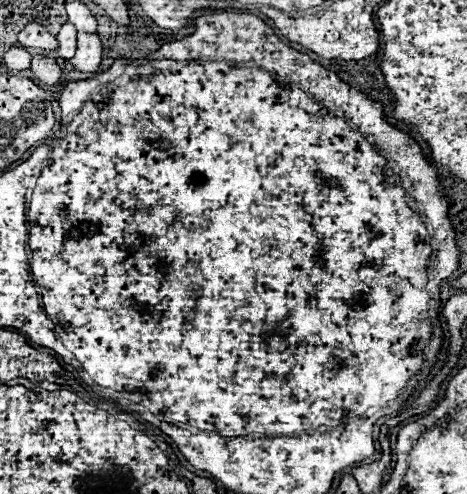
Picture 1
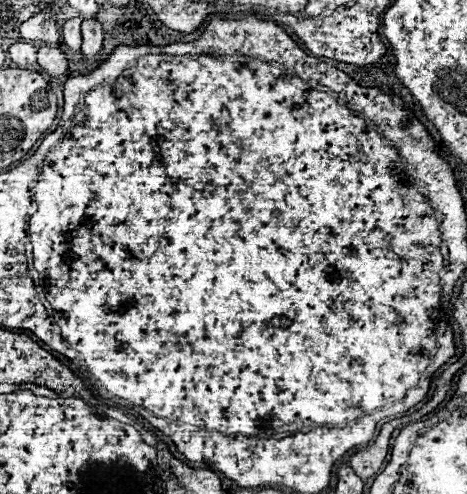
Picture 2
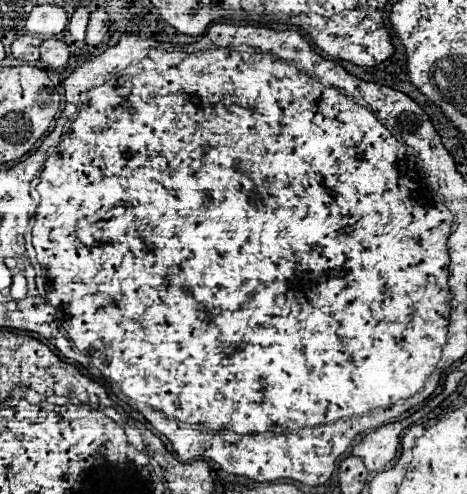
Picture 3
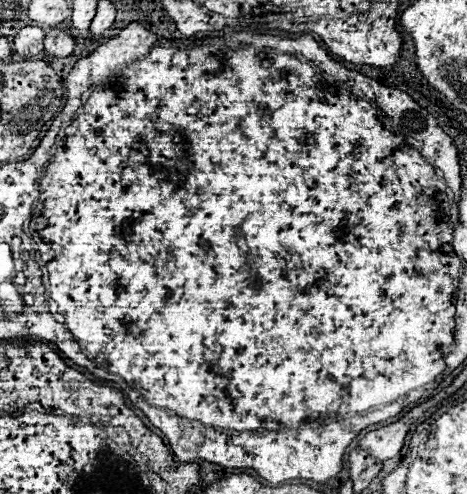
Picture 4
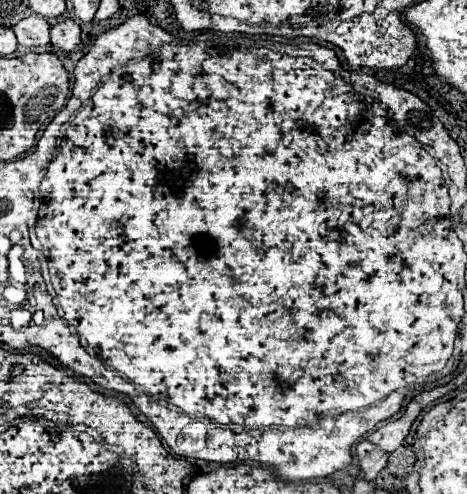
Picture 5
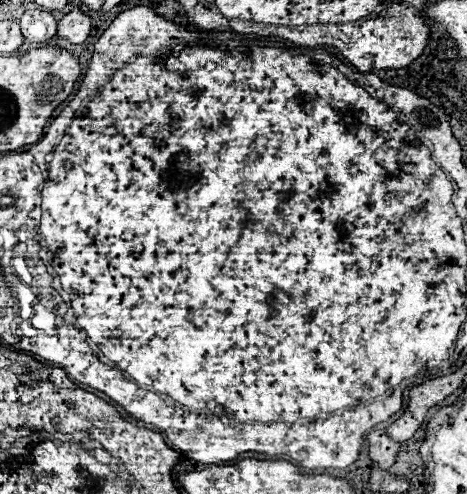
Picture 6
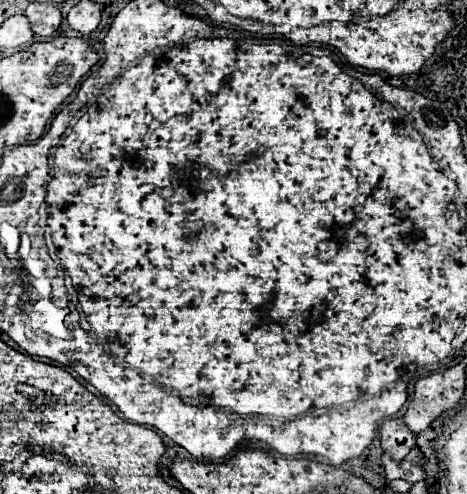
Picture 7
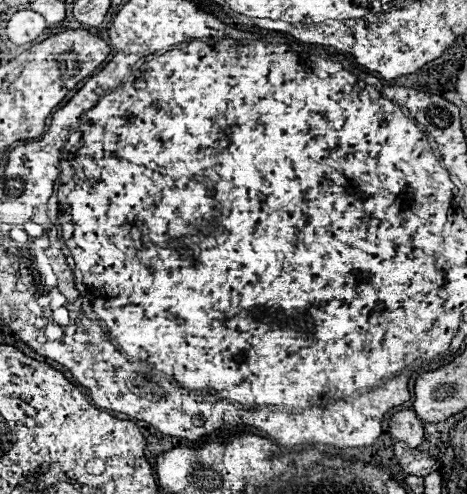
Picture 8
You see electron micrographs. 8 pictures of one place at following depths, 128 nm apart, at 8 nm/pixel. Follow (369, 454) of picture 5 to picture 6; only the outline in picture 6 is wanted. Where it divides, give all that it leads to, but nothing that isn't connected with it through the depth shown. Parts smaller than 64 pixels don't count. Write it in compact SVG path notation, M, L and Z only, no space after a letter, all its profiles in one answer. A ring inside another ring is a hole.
M386 428L368 434L370 458L372 458L376 464L380 464L380 468L384 468L384 470L388 470L388 468L396 462L396 456L398 456L400 448L402 448L402 444L394 442L394 440L386 434Z

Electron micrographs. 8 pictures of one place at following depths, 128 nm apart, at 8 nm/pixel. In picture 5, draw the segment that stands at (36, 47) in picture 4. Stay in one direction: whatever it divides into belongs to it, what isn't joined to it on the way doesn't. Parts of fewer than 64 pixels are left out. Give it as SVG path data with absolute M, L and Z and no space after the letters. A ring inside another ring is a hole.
M32 14L24 20L20 20L14 26L14 32L16 32L20 46L36 48L36 46L48 46L50 44L50 24L38 14Z

